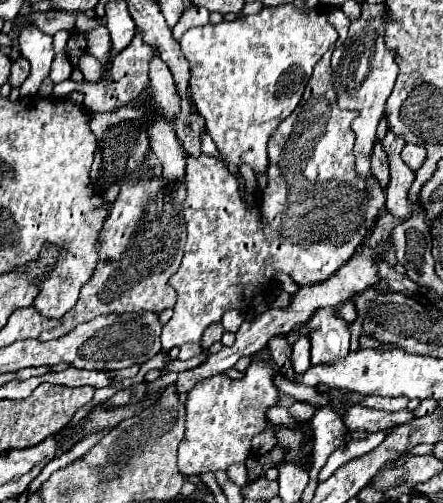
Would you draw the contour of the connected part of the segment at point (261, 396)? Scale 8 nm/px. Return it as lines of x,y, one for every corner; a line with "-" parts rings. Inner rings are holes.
252,361
242,379
228,379
226,375
214,375
194,385
186,401
186,435
178,447
178,469
182,475
226,471
230,465
244,463
252,455
252,437
266,429
268,425
266,411
278,405
278,399
280,399
280,391
274,385
274,377
278,373
280,369
274,365
274,361
268,361
268,363

